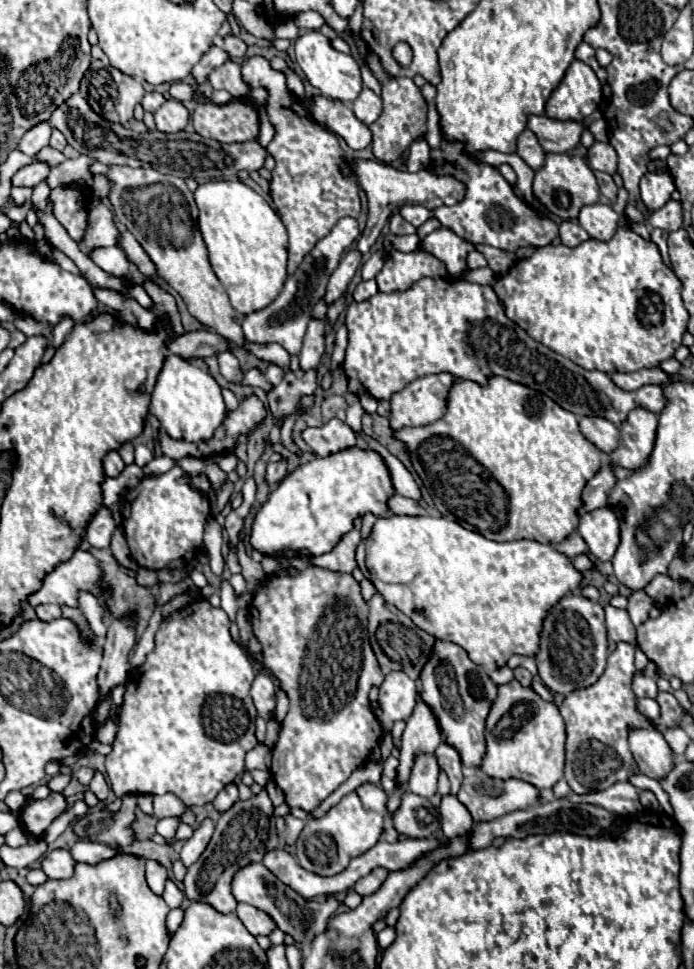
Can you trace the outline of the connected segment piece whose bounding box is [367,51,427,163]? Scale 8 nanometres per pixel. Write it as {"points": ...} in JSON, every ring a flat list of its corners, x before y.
{"points":[[367,51,367,65,373,71,373,75,377,77,377,81,381,83,381,99,383,99,383,113,379,115,379,119,375,123,369,125,369,129,373,133,373,155,381,163,393,163,399,157,403,157,403,153,411,147,413,141,425,137,425,133,427,133,427,101,423,99,421,89,413,83,413,79,409,79,409,77,389,79,389,75,385,75,385,71,381,71,381,63,373,51]]}

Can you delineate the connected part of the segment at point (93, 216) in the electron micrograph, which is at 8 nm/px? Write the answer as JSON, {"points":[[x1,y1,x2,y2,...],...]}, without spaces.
{"points":[[99,201,97,207,89,209,89,225,85,231,83,241,79,243,79,249,87,255,95,247,107,247,117,243,117,227,113,221,113,211,107,203]]}

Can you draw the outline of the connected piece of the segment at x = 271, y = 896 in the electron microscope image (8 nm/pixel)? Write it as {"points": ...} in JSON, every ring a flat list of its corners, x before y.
{"points":[[251,863,235,875,235,879,233,879,233,897,241,903,249,903,249,905,265,911,277,923,277,927,285,935,293,937,293,941,297,941,297,943,305,943,307,933,309,933,309,939,313,939,315,935,325,931,329,917,337,909,337,901,333,897,329,897,327,901,321,901,321,903,313,901,313,899,299,897,297,891,293,891,291,887,281,883,263,863]]}

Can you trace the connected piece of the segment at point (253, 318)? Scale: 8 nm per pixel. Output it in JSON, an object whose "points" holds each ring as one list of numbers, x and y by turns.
{"points":[[343,219,339,221,333,231,321,239,303,259,303,263,297,267,297,271,287,279,283,291,279,293,279,297,267,305,265,309,253,311,249,315,243,317,241,321,241,329,245,339,249,339,249,343,279,343,283,345,291,355,299,355,301,347,303,347,303,335,307,331,307,323,311,321,311,313,313,307,317,305,317,301,323,297,327,281,331,277,331,273,335,271,335,267,341,261,341,251,347,249,353,241,357,241,359,237,359,225,355,219]]}

